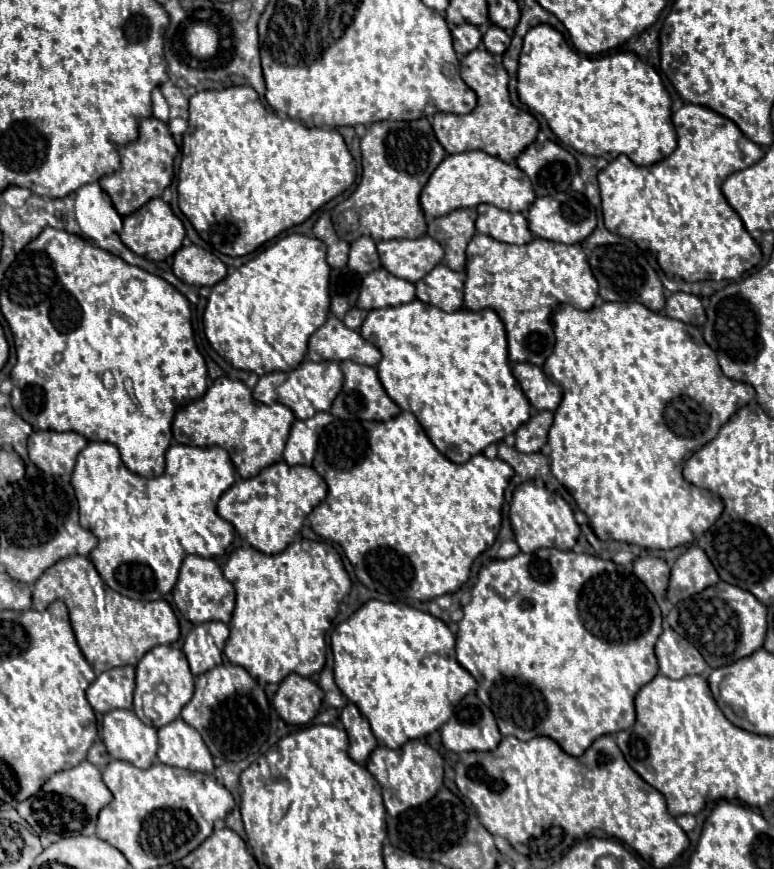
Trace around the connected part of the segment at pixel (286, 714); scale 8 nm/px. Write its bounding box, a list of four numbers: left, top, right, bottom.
[272,674,324,726]

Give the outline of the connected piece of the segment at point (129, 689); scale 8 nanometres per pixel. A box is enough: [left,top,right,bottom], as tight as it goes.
[86,666,134,714]

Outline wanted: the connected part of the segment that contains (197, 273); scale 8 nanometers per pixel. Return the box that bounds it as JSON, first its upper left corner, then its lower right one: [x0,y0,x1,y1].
[174,246,226,286]

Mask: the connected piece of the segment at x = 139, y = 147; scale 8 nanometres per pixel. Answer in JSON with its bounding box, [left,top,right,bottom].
[100,118,178,216]

